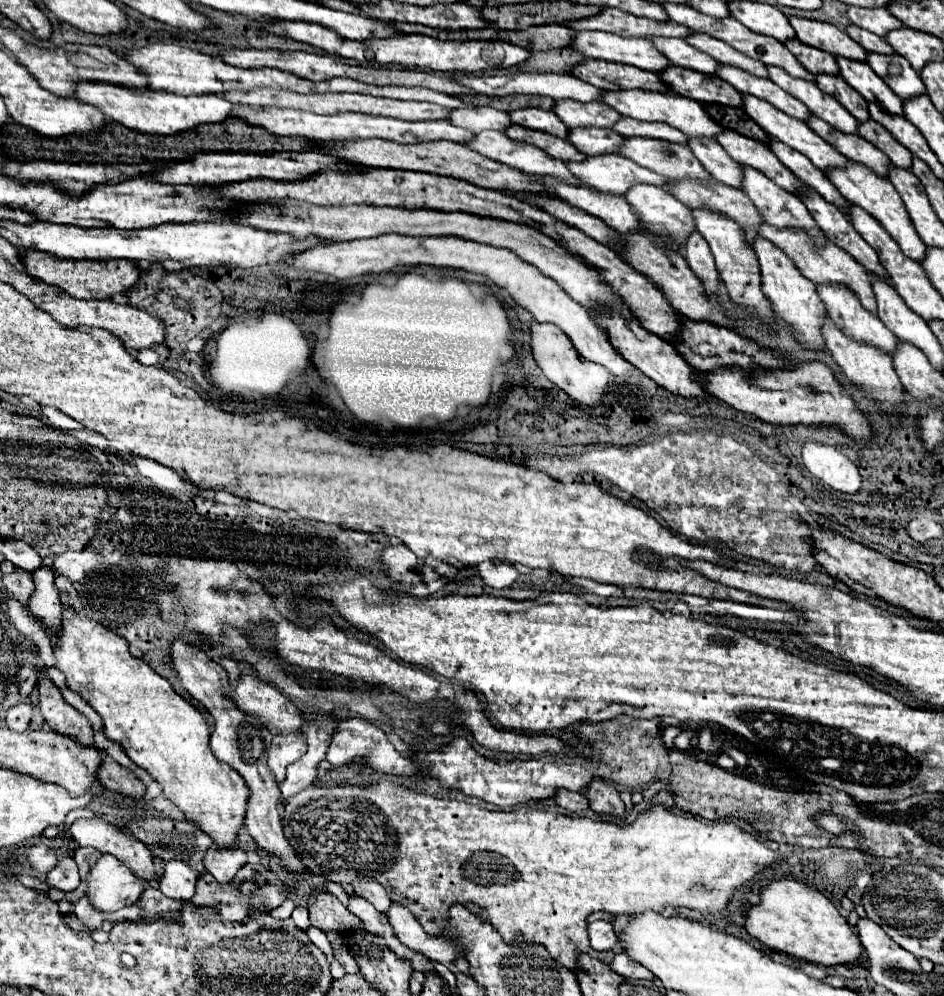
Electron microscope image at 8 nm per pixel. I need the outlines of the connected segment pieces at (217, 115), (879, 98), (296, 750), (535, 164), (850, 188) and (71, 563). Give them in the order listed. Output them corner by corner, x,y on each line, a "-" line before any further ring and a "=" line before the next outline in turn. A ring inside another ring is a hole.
80,82
78,90
76,90
76,98
98,108
108,118
112,118
114,122
118,122
130,130
136,130
142,134
162,134
162,136
178,134
178,132
190,130
198,124
224,122
232,112
232,104
228,100
220,98
218,94
178,96
178,94
158,92
158,90
138,92
138,90
122,88
122,86
110,86
104,82
=
838,60
842,78
860,94
866,102
878,104
888,114
902,116
902,100
884,84
884,80
872,72
868,64
858,64
854,60
=
278,734
272,738
268,752
268,766
276,774
276,780
284,780
284,770
288,764
296,762
306,754
306,736
300,734
=
496,130
480,132
474,136
474,144
466,144
466,146
470,146
476,152
480,152
492,160
498,160
510,168
518,168
522,172
536,174
536,176
552,176
552,178
556,178
564,184
572,184
572,186
586,186
560,160
546,156
546,152
534,148
532,144
510,140
504,132
496,132
=
848,162
848,168
834,168
834,170
830,170
830,172
826,172
826,176
830,178
830,182
842,192
842,196
846,198
846,200
850,200
852,204
856,204
856,206
860,206
862,210
866,210
872,218
876,218
880,224
882,224
882,228
898,242
898,246
900,246
900,250
908,256
908,258
912,258
912,260
916,260
916,262
922,262
924,260
924,254
926,254
926,244
920,240
920,236
916,234
916,230
914,230
914,226
912,226
912,220
910,220
910,216
908,216
908,212
906,212
906,208
904,208
904,204
902,204
902,198
898,196
898,192
896,192
896,188
892,186
892,182
888,180
888,178
880,178
880,176
876,176
870,168
866,168
866,166
862,166
862,164
854,164
854,162
=
86,548
82,552
64,552
58,554
52,562
52,570
56,576
66,576
72,582
82,580
82,576
86,576
90,570
98,568
100,564
100,556

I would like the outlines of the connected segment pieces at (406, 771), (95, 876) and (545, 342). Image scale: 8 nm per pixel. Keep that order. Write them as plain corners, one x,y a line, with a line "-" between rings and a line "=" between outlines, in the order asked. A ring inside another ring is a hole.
348,718
338,722
338,732
332,736
332,744
328,748
326,760
334,766
346,766
354,760
360,760
360,764
372,772
380,774
392,774
392,776
406,776
406,778
422,778
422,772
416,768
416,764
410,758
404,758
396,752
396,748
388,742
386,734
376,728
372,722
362,718
=
110,854
100,856
100,860
90,868
86,882
86,898
102,912
114,912
134,904
146,888
144,880
138,880
138,876
=
532,322
530,332
532,332
530,350
532,350
536,364
544,372
544,376
548,380
552,380
558,388
562,388
568,396
572,396
576,402
580,402
584,406
598,404
604,396
604,390
614,382
614,376
604,366
582,360
582,356
578,356
576,348
570,344
570,338
558,326
554,326
550,322
542,322
542,324

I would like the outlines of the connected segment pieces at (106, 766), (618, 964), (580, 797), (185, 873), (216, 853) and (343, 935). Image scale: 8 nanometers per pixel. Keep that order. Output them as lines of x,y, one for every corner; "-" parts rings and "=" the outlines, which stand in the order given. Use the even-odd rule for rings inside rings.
104,754
102,764
98,768
98,780
110,792
130,796
134,800
138,800
146,794
146,786
142,784
142,780
138,776
134,776
128,768
120,766
116,760
112,760
108,754
=
618,950
616,956
614,956
614,962
612,962
612,970
618,972
622,978
626,980
654,980
654,974
646,968
642,968
640,964
634,964
626,952
=
558,790
554,796
556,804
568,812
580,812
588,808
588,798
582,792
570,792
570,790
=
170,860
164,866
164,876
160,880
160,892
172,900
188,902
194,896
196,886
196,874
188,864
182,864
180,860
=
210,848
204,856
204,870
210,872
218,882
230,882
246,862
248,862
248,856
238,848
232,848
232,850
=
318,892
310,906
310,922
314,928
322,930
332,948
334,958
344,966
346,974
358,974
358,964
354,956
348,952
348,936
358,930
362,924
358,916
354,916
340,900
328,892

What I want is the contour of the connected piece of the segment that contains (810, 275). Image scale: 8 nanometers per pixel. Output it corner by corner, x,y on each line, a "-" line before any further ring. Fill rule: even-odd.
770,224
760,226
760,236
770,240
774,246
778,246
794,262
794,266
800,270
802,276
806,276
814,284
842,284
842,286
846,286
848,290
852,290
858,296
860,304
868,312
876,314
876,298
874,298
874,292
872,292
870,274
848,252
844,252
836,244
824,244
820,250
816,250
814,244
810,244
810,236
806,236
806,232
800,232
800,230
794,232
794,230
786,230
786,228
778,230

